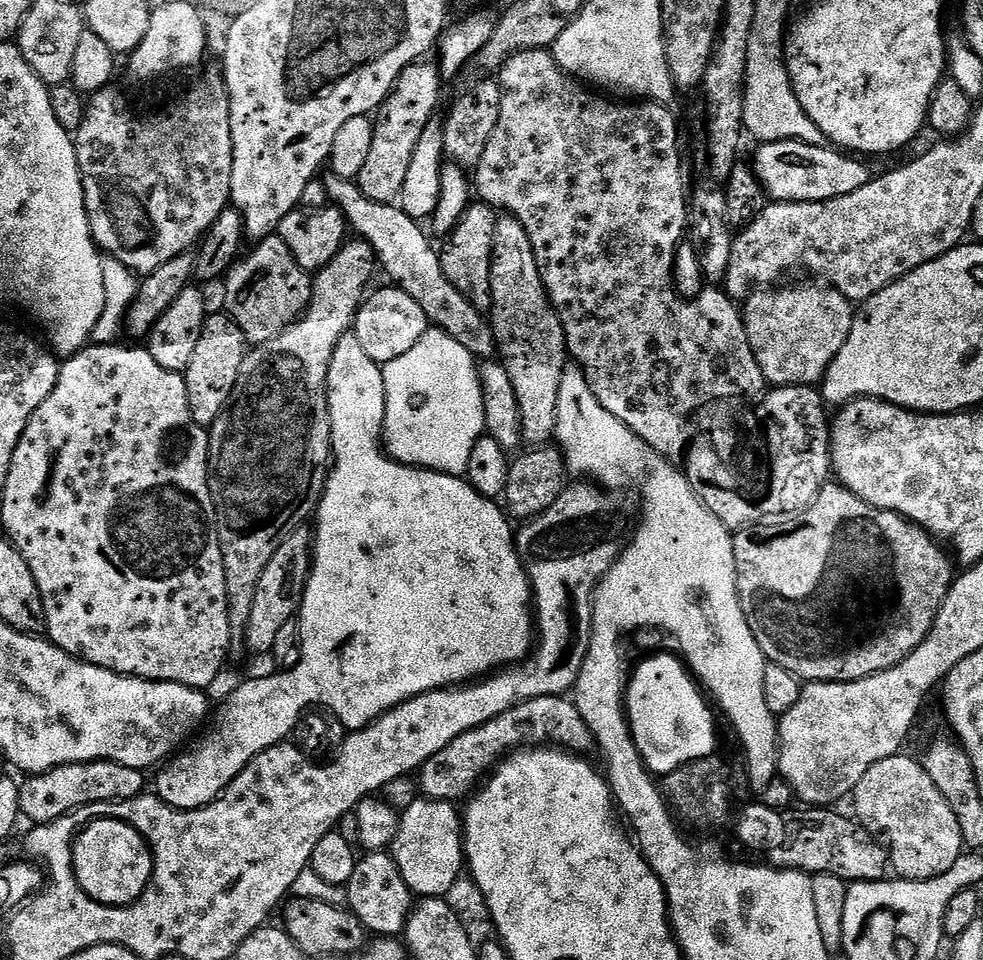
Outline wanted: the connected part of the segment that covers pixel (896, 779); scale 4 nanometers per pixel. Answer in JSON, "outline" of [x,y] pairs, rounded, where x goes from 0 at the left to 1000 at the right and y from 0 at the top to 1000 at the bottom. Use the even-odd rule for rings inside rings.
{"outline":[[[917,783],[885,798],[880,809],[870,820],[867,835],[871,856],[902,879],[906,905],[915,916],[940,918],[957,913],[968,905],[975,894],[981,890],[981,874],[975,852],[933,789],[930,791]]]}

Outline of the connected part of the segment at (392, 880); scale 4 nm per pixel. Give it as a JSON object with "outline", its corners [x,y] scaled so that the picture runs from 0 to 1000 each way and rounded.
{"outline":[[[388,885],[367,891],[362,897],[360,910],[354,916],[352,928],[354,928],[353,945],[370,961],[371,968],[375,972],[383,971],[378,973],[387,977],[403,977],[414,968],[415,955],[418,954],[421,947],[421,930],[413,923],[403,897],[394,886]]]}

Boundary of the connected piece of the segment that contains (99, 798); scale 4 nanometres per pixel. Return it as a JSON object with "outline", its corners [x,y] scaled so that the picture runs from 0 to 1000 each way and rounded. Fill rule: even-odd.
{"outline":[[[93,792],[91,796],[64,796],[49,804],[38,804],[20,817],[20,849],[34,859],[54,858],[78,842],[90,838],[113,838],[134,833],[143,828],[148,805],[140,800],[124,798],[115,792]]]}

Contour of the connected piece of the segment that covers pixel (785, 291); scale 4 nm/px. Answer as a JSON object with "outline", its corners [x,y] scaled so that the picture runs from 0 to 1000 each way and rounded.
{"outline":[[[830,296],[819,300],[789,298],[784,302],[769,302],[756,318],[763,361],[782,401],[833,401],[833,396],[843,391],[857,360],[861,360],[861,352],[865,352],[868,314],[862,313],[851,300]]]}

